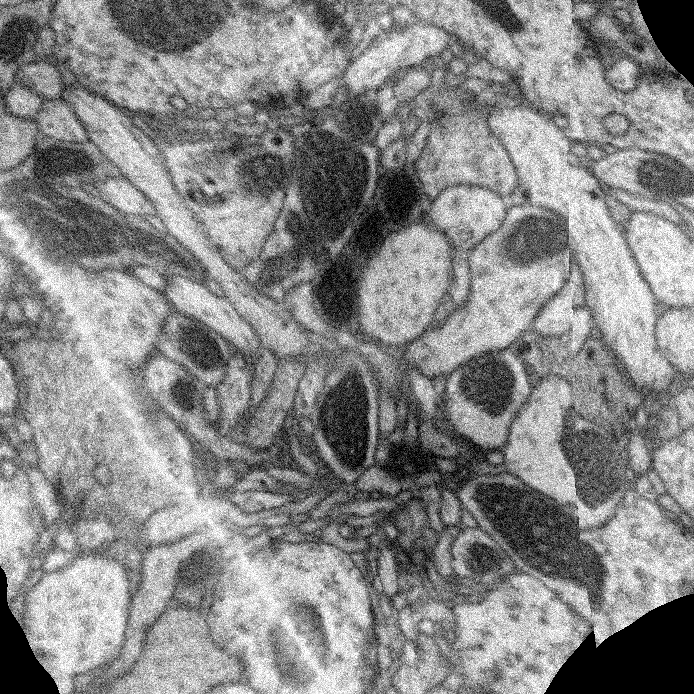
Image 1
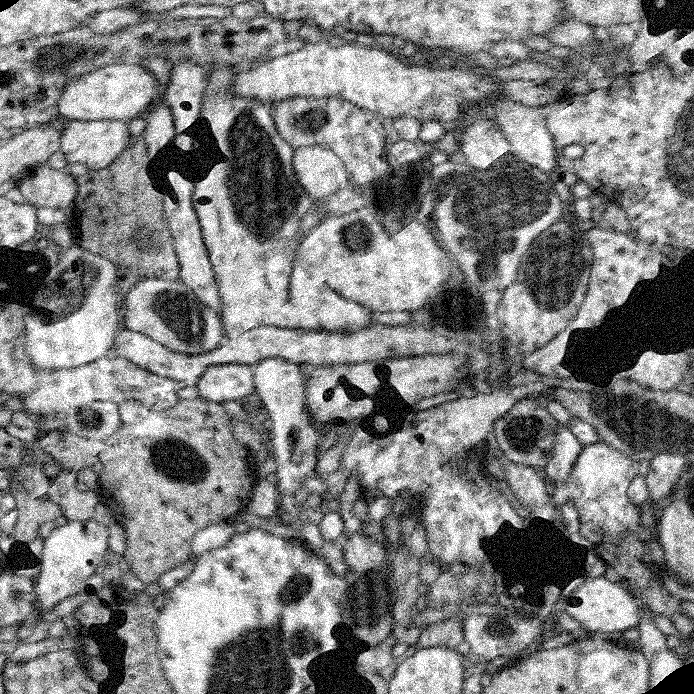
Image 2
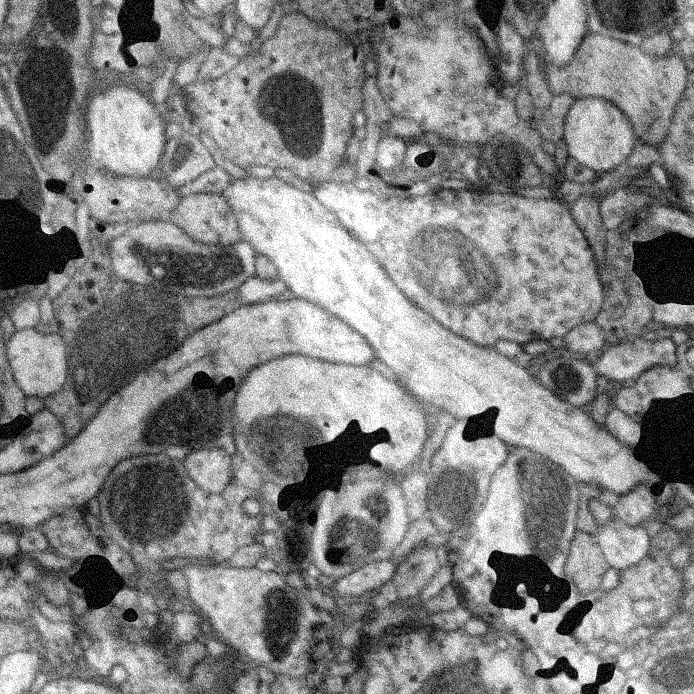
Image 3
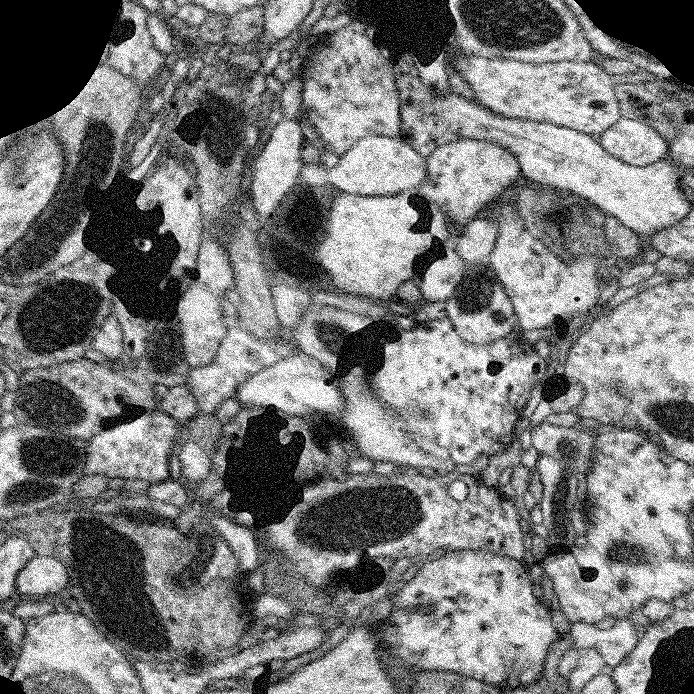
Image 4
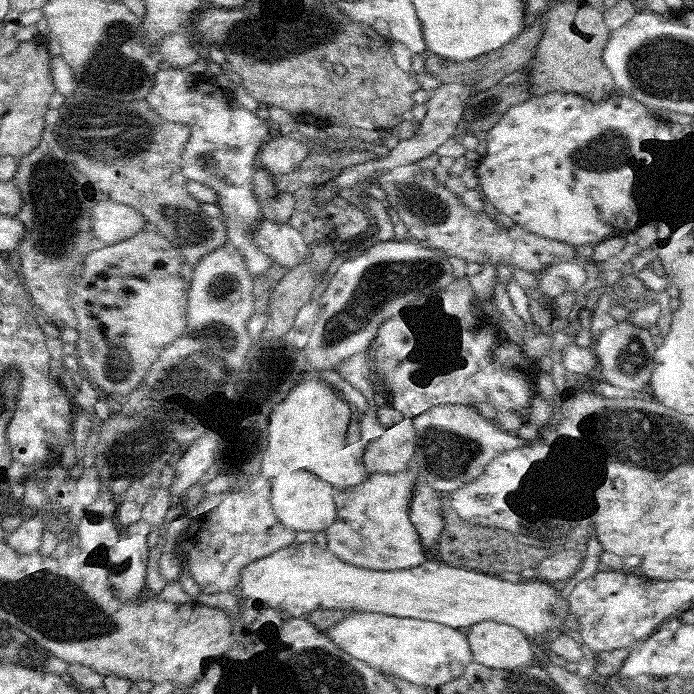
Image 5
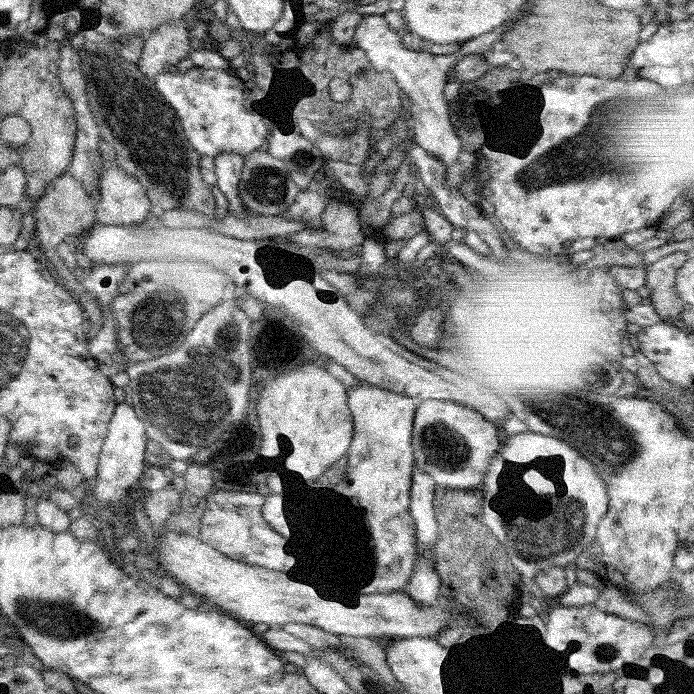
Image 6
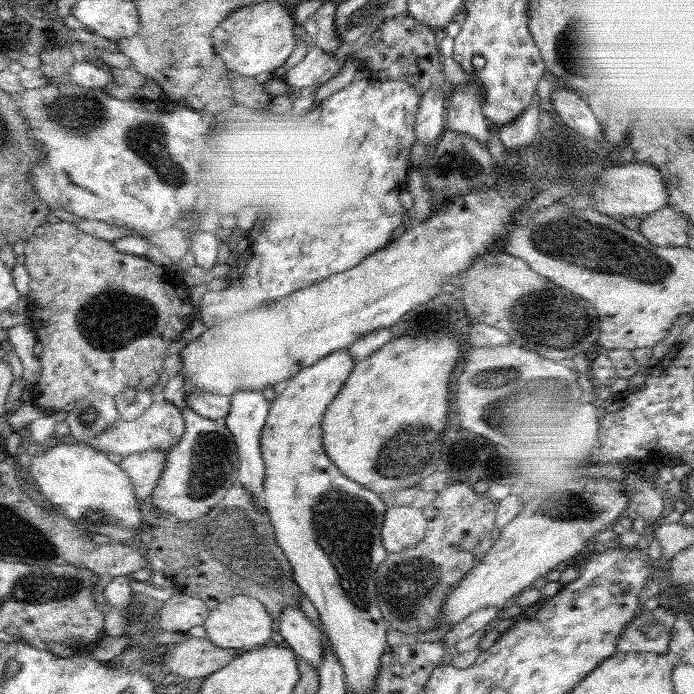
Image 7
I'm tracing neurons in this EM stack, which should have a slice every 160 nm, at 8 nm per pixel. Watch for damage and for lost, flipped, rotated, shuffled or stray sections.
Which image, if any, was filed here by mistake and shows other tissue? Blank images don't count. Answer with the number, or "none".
none

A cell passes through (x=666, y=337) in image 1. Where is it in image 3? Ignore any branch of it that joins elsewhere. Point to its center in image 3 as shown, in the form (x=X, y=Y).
(x=38, y=362)

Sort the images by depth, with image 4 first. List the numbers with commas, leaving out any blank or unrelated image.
4, 5, 1, 6, 2, 7, 3

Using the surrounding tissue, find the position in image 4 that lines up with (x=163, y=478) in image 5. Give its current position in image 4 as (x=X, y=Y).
(x=266, y=129)

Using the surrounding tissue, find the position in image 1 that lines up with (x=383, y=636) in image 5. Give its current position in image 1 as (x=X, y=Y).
(x=645, y=233)

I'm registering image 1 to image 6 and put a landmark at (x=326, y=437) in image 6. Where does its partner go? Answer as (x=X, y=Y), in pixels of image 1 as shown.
(x=414, y=300)

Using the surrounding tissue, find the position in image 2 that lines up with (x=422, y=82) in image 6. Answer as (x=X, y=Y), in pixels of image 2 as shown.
(x=419, y=609)

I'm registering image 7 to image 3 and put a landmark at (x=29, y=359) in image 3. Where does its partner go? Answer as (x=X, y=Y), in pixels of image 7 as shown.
(x=238, y=624)

